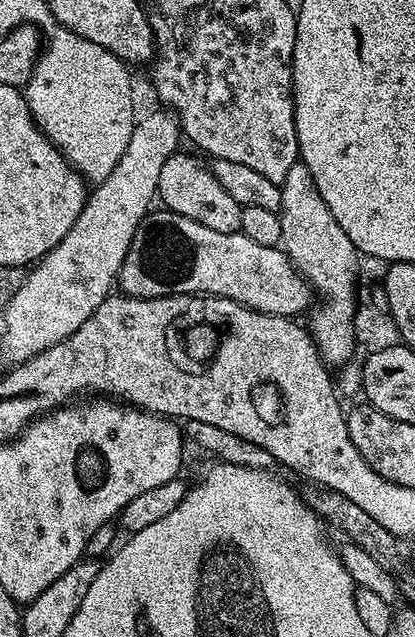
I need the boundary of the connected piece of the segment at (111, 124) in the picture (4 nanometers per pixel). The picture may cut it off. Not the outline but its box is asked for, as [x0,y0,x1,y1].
[24,40,136,182]

